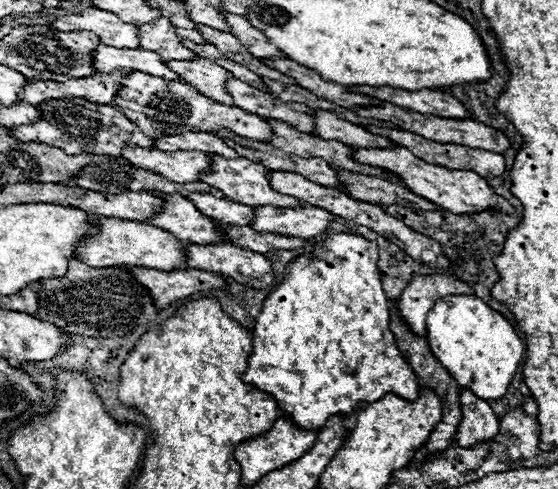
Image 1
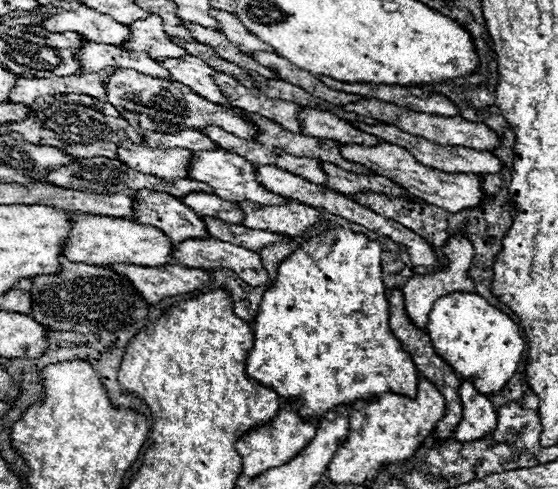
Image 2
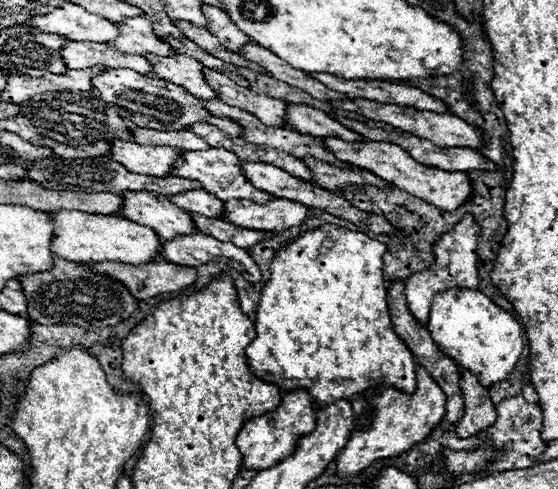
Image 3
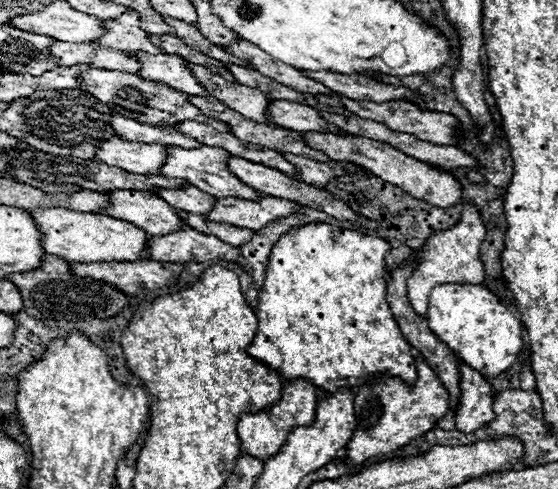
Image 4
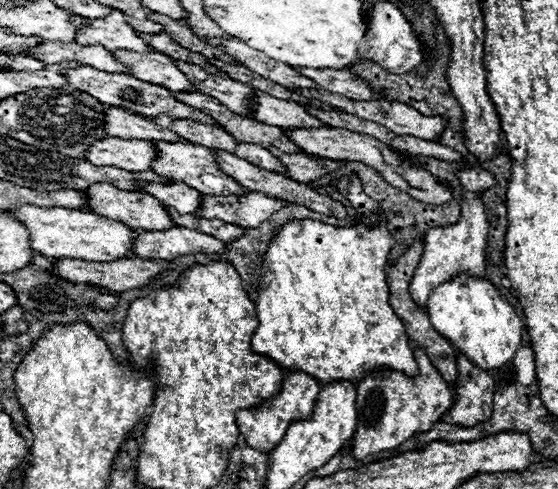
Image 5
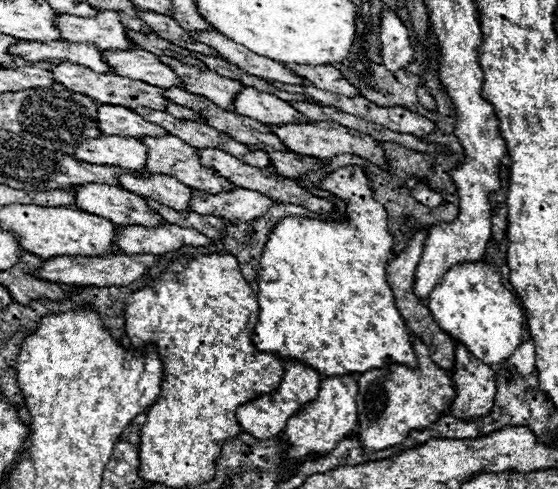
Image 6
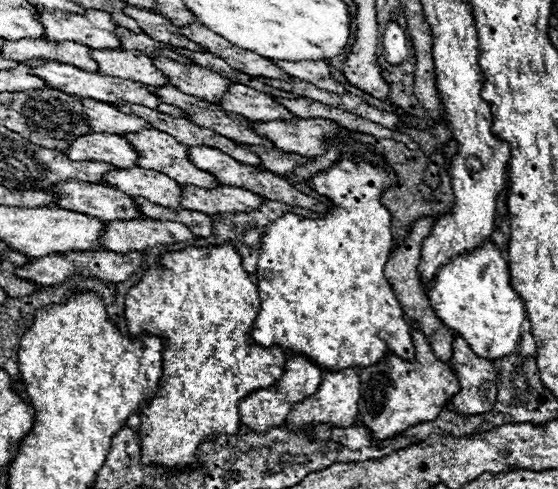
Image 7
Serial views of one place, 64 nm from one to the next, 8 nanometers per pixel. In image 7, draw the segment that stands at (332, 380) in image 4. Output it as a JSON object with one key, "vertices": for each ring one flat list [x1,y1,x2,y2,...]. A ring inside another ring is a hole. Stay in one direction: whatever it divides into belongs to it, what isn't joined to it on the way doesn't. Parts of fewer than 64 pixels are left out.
{"vertices":[[342,154,338,162,306,182,312,190,326,196,332,206,326,218,310,219,288,213,264,230,256,268,260,312,252,328,254,342,264,348,280,344,288,352,308,356,326,370,372,366,384,352,396,352,400,358,412,360,410,322,404,318,402,306,384,276,384,266,392,252,392,216,380,198,388,188,396,186,394,170,386,160,374,166,366,160,354,160,352,154]]}

